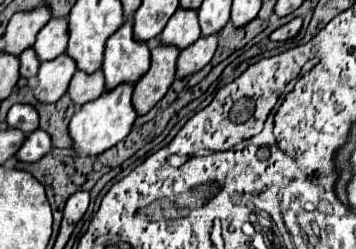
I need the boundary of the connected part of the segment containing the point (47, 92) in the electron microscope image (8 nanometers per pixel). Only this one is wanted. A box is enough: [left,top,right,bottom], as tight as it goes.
[35,54,75,104]

